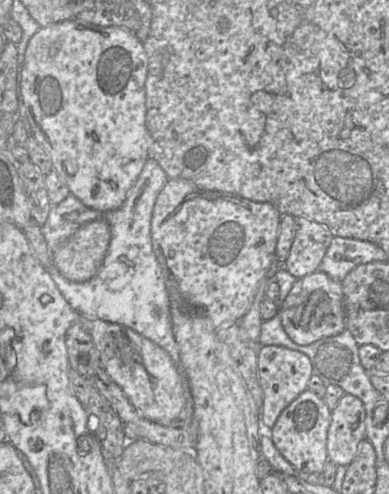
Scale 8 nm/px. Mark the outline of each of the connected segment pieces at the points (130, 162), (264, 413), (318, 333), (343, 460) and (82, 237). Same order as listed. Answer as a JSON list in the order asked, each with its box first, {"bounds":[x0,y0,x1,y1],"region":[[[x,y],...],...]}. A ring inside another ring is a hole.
[{"bounds":[17,19,151,212],"region":[[[69,19],[58,23],[54,23],[45,27],[40,27],[39,30],[31,37],[25,51],[25,58],[23,66],[19,74],[19,65],[17,64],[17,74],[18,74],[18,95],[20,100],[19,107],[19,119],[28,123],[28,129],[30,134],[44,147],[46,153],[50,156],[53,170],[58,173],[58,175],[65,181],[67,187],[69,188],[70,195],[75,196],[79,199],[85,206],[100,211],[107,212],[118,209],[125,201],[129,194],[130,189],[137,180],[140,172],[142,171],[147,159],[149,158],[149,148],[151,144],[151,135],[146,126],[146,105],[145,105],[145,81],[147,77],[147,55],[144,50],[143,42],[141,42],[133,33],[125,28],[118,26],[97,26],[81,20]]]},{"bounds":[258,345,313,428],"region":[[[266,345],[258,350],[258,378],[264,400],[260,409],[261,424],[272,428],[281,412],[302,392],[308,389],[313,375],[312,364],[307,355],[284,346]]]},{"bounds":[278,270,346,345],"region":[[[318,270],[297,279],[278,307],[285,332],[299,345],[310,345],[322,338],[336,336],[346,329],[341,283]]]},{"bounds":[327,394,366,466],"region":[[[345,394],[332,410],[327,436],[330,461],[348,466],[354,459],[358,444],[366,438],[366,412],[363,402],[352,394]]]},{"bounds":[53,220,111,282],"region":[[[105,220],[82,225],[53,253],[53,265],[72,282],[86,282],[96,275],[109,248],[111,231]]]}]

